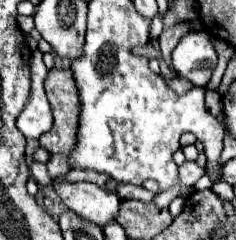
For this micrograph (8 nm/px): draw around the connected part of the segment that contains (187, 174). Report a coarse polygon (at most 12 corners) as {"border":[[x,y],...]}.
{"border":[[196,161],[180,167],[180,185],[192,187],[204,169]]}

